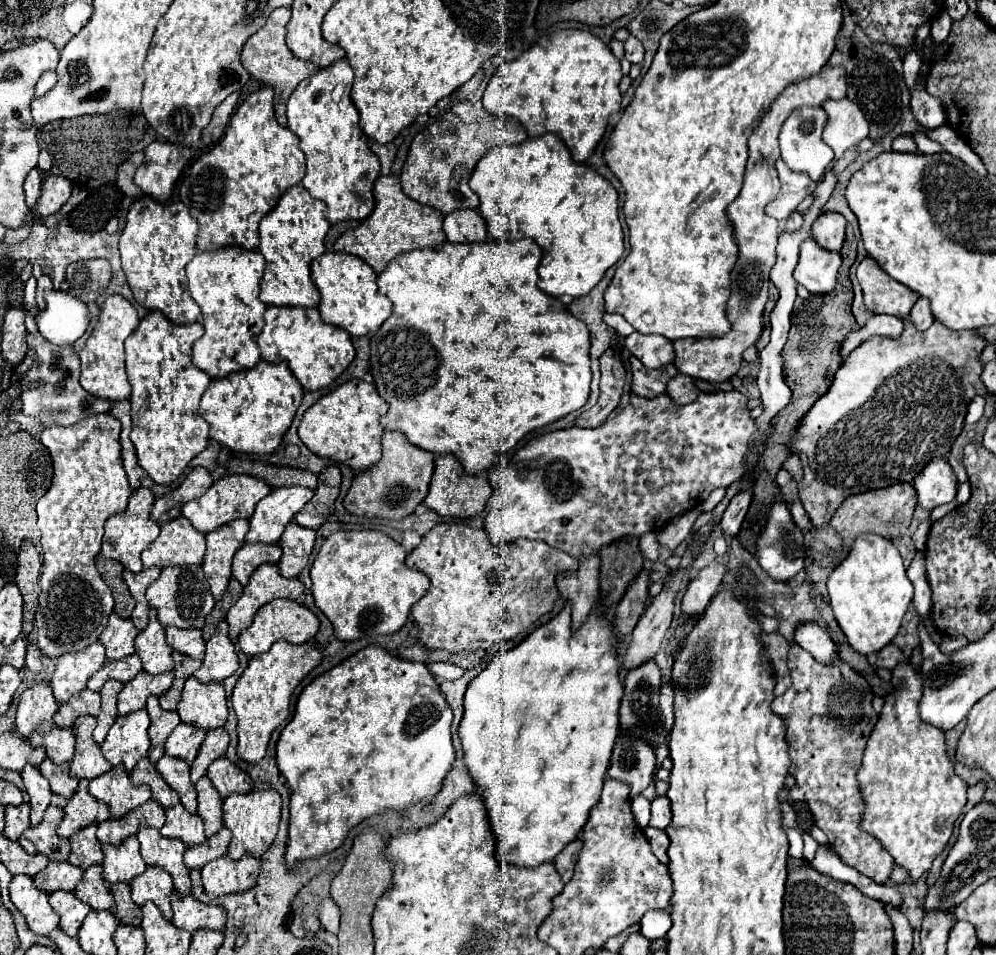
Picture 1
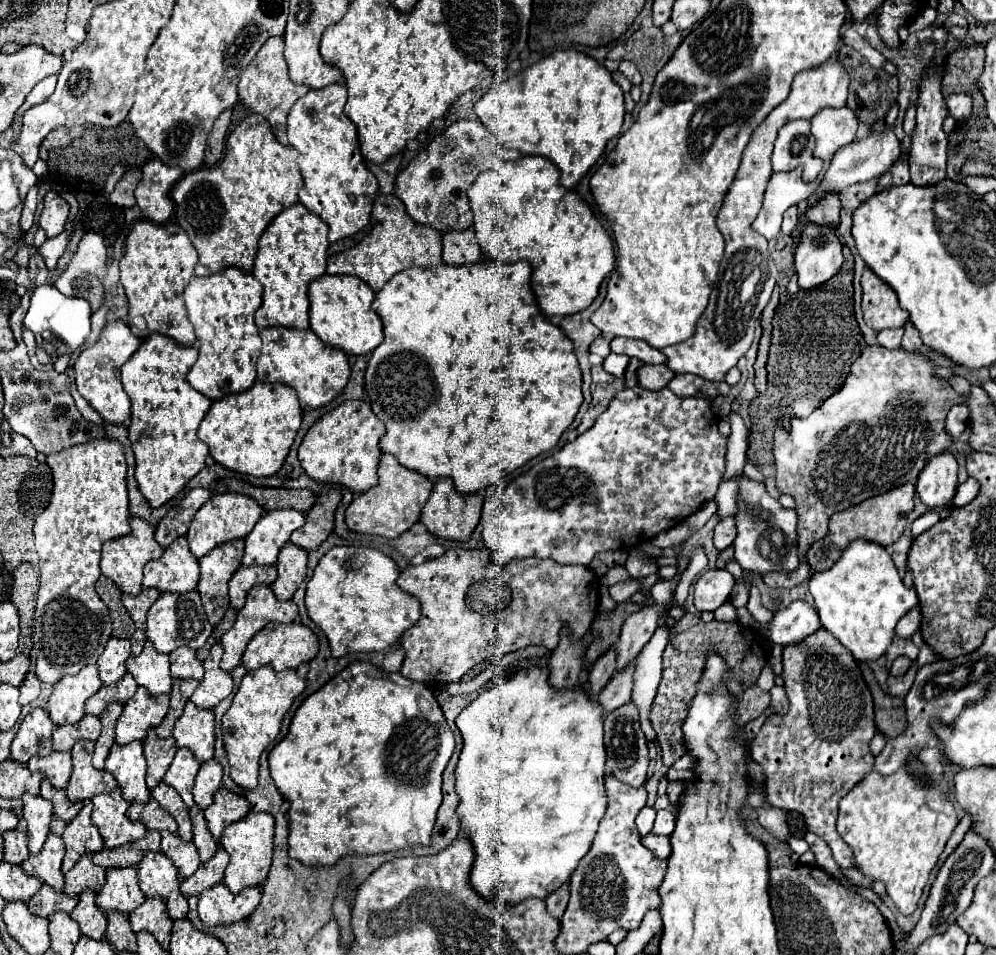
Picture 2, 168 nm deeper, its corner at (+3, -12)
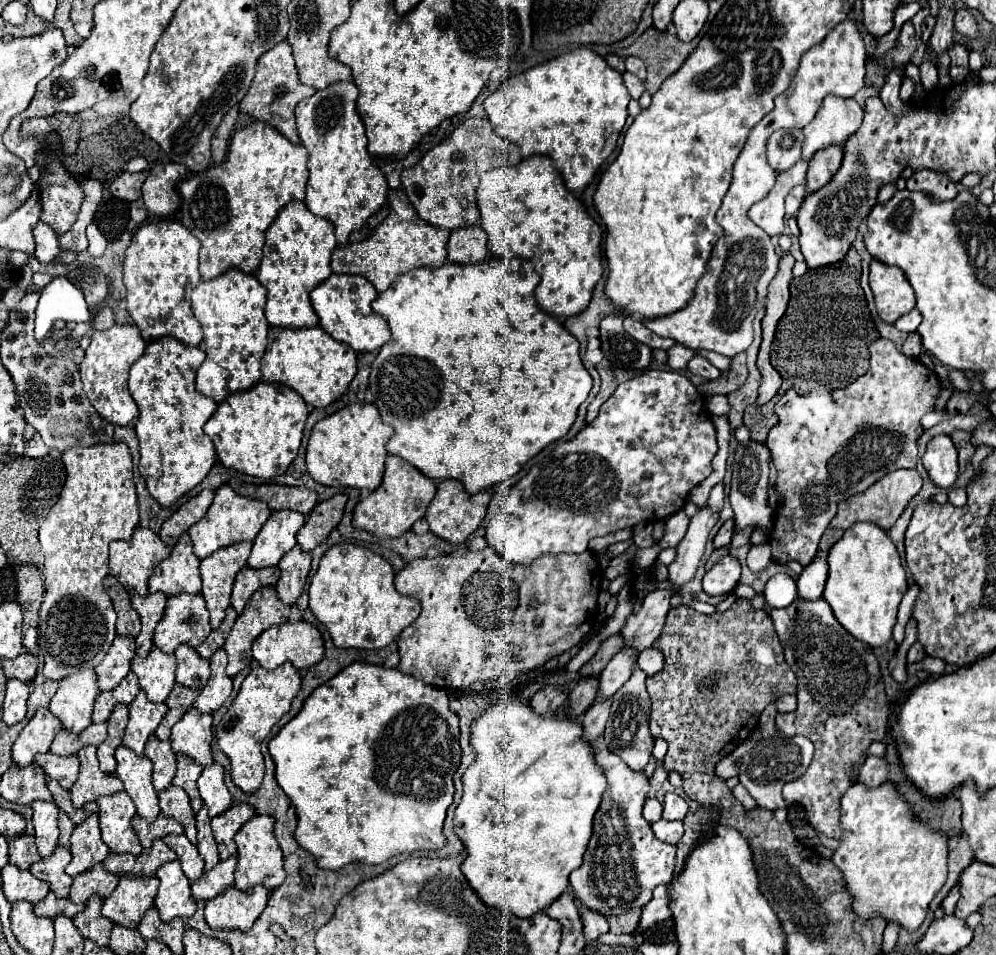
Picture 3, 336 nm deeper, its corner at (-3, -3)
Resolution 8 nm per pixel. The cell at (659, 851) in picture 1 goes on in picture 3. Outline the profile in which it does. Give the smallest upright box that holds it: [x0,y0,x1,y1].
[652,820,684,844]

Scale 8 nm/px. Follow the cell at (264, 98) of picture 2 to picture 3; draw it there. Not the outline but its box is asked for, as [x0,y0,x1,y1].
[240,40,316,144]

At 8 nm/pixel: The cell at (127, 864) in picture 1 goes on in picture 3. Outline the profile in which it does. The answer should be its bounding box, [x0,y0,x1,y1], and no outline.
[102,876,156,928]

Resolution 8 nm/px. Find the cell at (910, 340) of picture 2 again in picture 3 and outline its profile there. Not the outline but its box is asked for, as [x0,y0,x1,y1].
[902,332,922,358]

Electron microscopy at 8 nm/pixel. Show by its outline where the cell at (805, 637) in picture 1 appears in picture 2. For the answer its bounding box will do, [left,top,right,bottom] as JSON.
[766,599,820,645]

